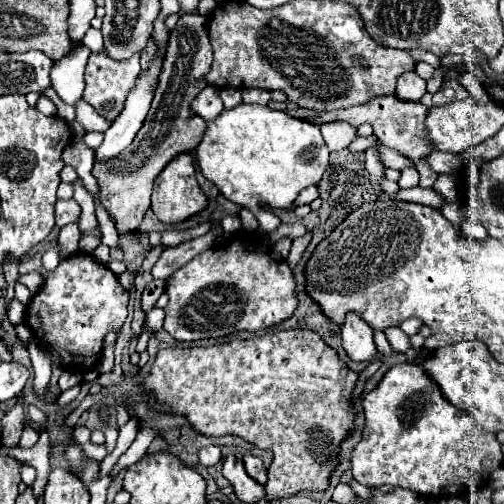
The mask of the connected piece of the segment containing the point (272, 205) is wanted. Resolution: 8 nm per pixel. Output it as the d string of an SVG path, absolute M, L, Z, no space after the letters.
M239 104L231 110L223 110L215 122L207 124L205 138L203 142L199 142L195 154L205 178L211 180L227 200L250 210L259 222L259 229L268 233L281 224L280 219L276 219L274 210L289 208L303 188L321 180L329 164L329 150L317 124L293 118L285 112L277 112L267 106L253 104Z

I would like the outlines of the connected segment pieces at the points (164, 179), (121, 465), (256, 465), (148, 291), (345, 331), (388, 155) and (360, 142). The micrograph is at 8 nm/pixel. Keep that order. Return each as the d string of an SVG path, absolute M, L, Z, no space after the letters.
M181 152L177 154L155 178L153 182L153 196L151 196L151 208L155 212L155 216L161 222L167 224L177 224L197 212L201 212L207 206L207 198L201 192L197 180L195 180L195 166L193 166L193 158L189 152Z
M149 428L141 429L137 433L137 436L131 446L120 456L113 467L111 472L112 479L114 479L117 474L125 468L125 466L130 466L138 462L145 455L154 438L154 430Z
M245 460L245 468L251 478L255 478L259 484L265 484L265 466L261 460Z
M155 279L145 288L141 298L141 308L146 314L154 308L159 296L165 292L166 280Z
M349 312L345 316L345 322L341 324L341 338L343 348L351 360L371 362L377 356L377 348L373 344L373 330L355 312Z
M379 144L377 152L379 152L379 160L381 160L381 164L383 164L385 168L403 170L403 168L411 166L411 162L409 162L405 156L401 156L399 152L393 152L391 148L387 148L387 146L383 146L383 144Z
M372 134L369 137L363 138L363 137L357 137L348 147L351 152L364 152L367 148L370 146L376 144L376 141L378 141L375 134Z

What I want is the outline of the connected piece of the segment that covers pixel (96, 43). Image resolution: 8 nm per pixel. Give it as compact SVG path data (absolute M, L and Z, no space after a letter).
M89 28L83 36L83 44L89 48L89 50L101 50L103 48L103 34L101 30L97 28Z

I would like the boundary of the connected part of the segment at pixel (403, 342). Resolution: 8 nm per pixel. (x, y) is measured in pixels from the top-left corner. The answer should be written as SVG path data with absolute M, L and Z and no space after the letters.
M395 326L385 328L385 334L387 334L387 340L389 340L389 344L391 344L393 350L405 354L405 352L411 348L411 346L409 346L409 336L403 334L399 328L395 328Z

